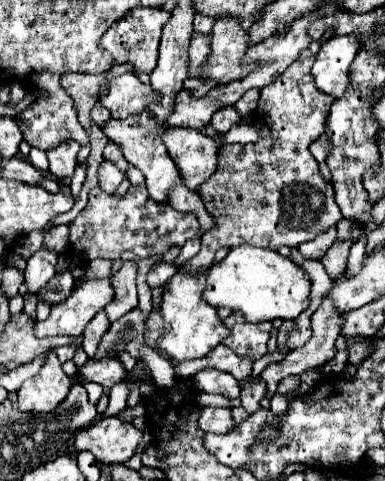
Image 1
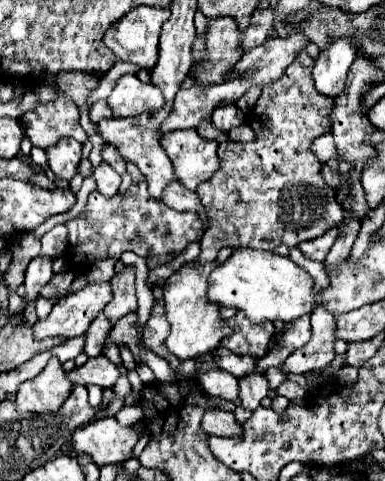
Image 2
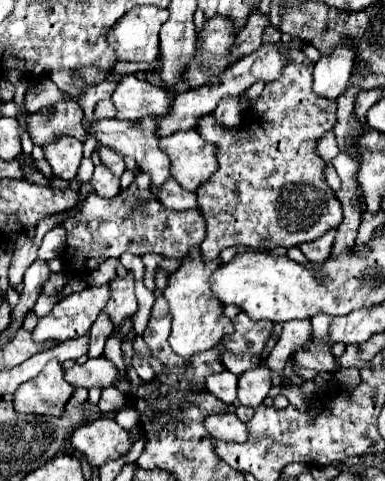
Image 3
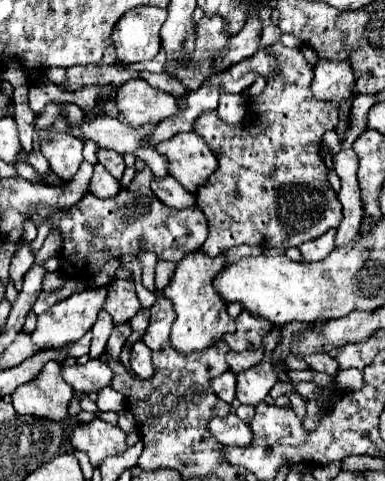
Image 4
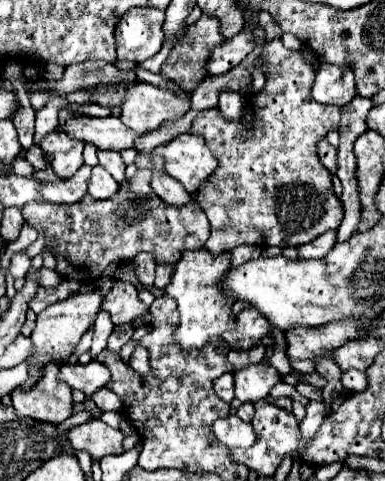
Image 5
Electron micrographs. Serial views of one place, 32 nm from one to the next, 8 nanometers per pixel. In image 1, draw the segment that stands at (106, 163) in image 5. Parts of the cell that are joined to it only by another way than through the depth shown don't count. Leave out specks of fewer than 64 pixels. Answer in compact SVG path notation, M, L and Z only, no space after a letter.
M108 142L108 146L104 148L104 158L106 158L106 160L112 160L120 170L128 170L128 166L130 166L128 160L124 158L120 146L114 144L114 142Z

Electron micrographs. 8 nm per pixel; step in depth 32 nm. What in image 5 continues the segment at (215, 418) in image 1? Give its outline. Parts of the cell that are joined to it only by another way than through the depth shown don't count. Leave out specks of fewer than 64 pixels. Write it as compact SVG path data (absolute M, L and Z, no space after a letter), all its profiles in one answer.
M230 414L228 418L218 418L216 422L212 422L212 432L228 448L250 448L256 440L252 426L240 420L236 414Z

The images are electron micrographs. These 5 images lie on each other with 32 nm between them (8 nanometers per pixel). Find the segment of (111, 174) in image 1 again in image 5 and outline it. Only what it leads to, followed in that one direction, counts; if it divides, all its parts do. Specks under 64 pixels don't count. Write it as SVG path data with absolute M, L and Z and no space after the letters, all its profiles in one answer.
M94 166L92 178L88 182L88 194L104 200L104 198L110 198L114 192L118 192L118 188L120 184L102 166Z

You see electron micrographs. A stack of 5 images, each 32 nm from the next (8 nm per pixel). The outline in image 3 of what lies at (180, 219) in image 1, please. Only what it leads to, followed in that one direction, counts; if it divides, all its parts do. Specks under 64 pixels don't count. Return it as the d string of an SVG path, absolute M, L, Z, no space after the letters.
M142 172L134 178L128 190L118 196L106 200L92 192L80 212L64 222L66 234L66 264L68 272L74 276L86 276L106 258L120 258L122 252L132 252L144 256L148 252L166 256L166 258L184 258L190 246L200 244L206 236L206 220L198 210L176 212L164 208L150 192L148 192L148 176Z

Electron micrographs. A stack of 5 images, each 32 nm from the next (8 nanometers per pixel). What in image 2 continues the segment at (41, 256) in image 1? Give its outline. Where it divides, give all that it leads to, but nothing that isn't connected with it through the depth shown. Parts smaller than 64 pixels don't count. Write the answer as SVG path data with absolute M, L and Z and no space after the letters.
M36 256L36 258L30 260L30 264L28 264L28 268L26 268L26 280L24 280L24 286L26 286L24 304L22 304L22 308L20 308L18 312L24 310L26 302L36 300L38 294L40 294L40 288L50 282L50 278L54 276L54 272L52 272L52 262L54 262L52 256Z

